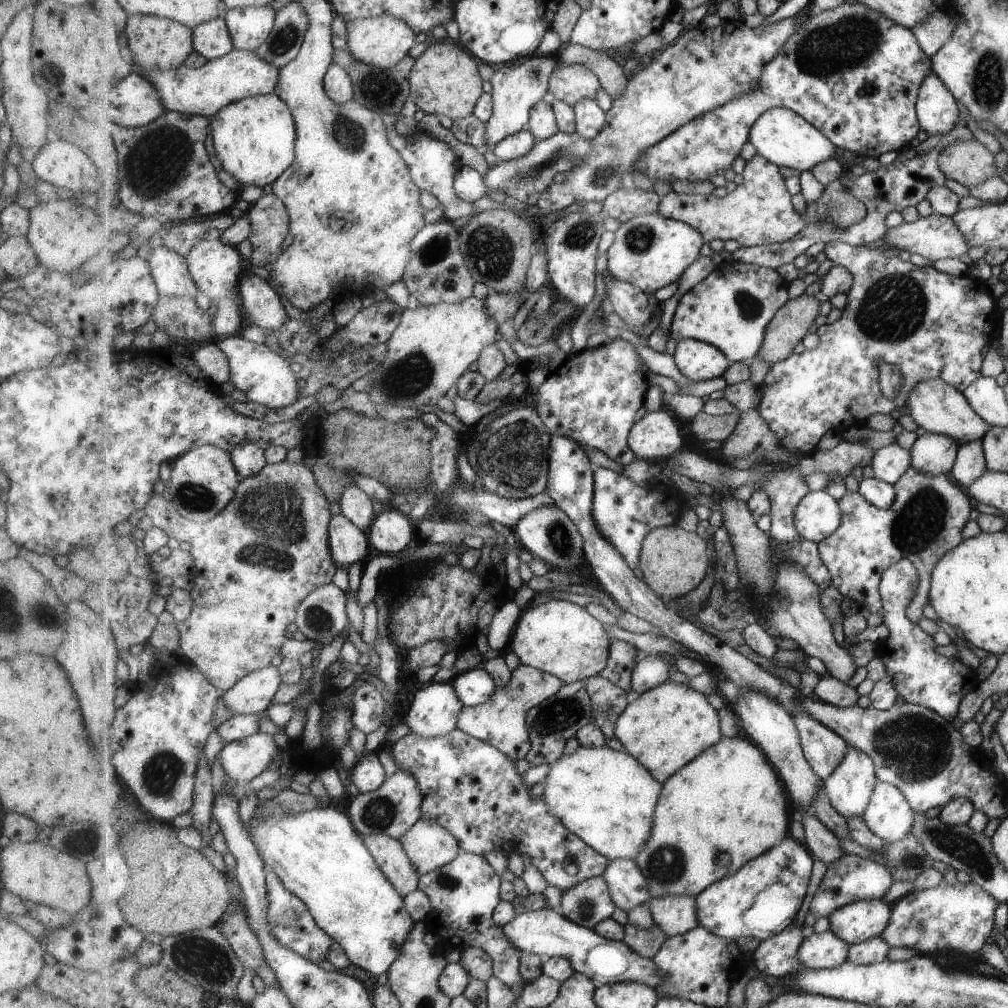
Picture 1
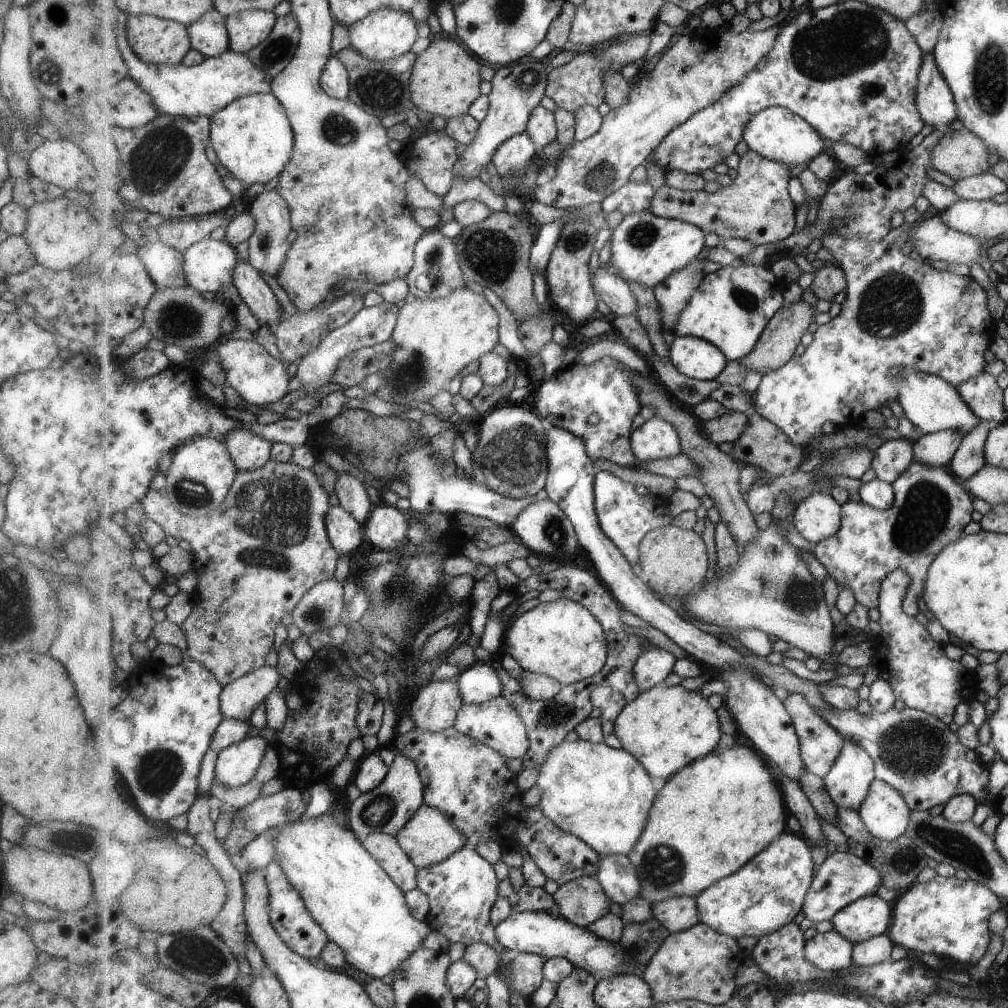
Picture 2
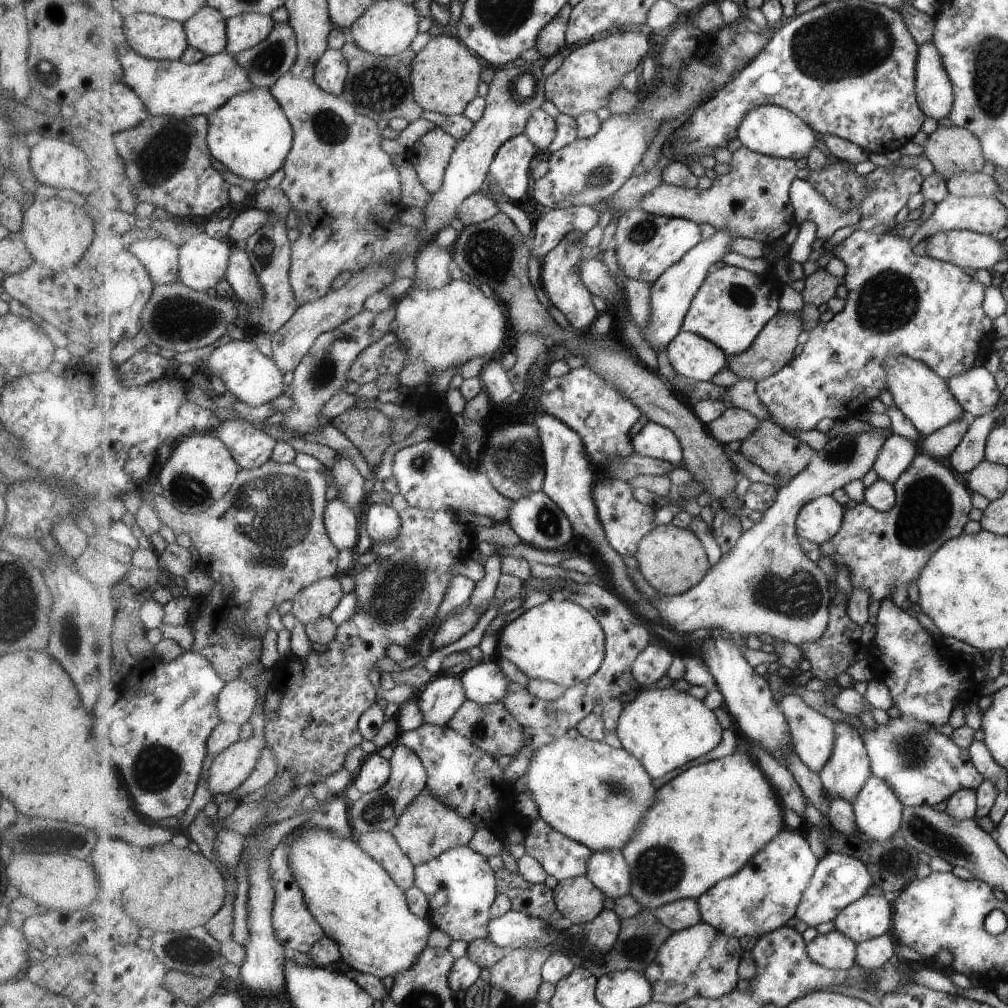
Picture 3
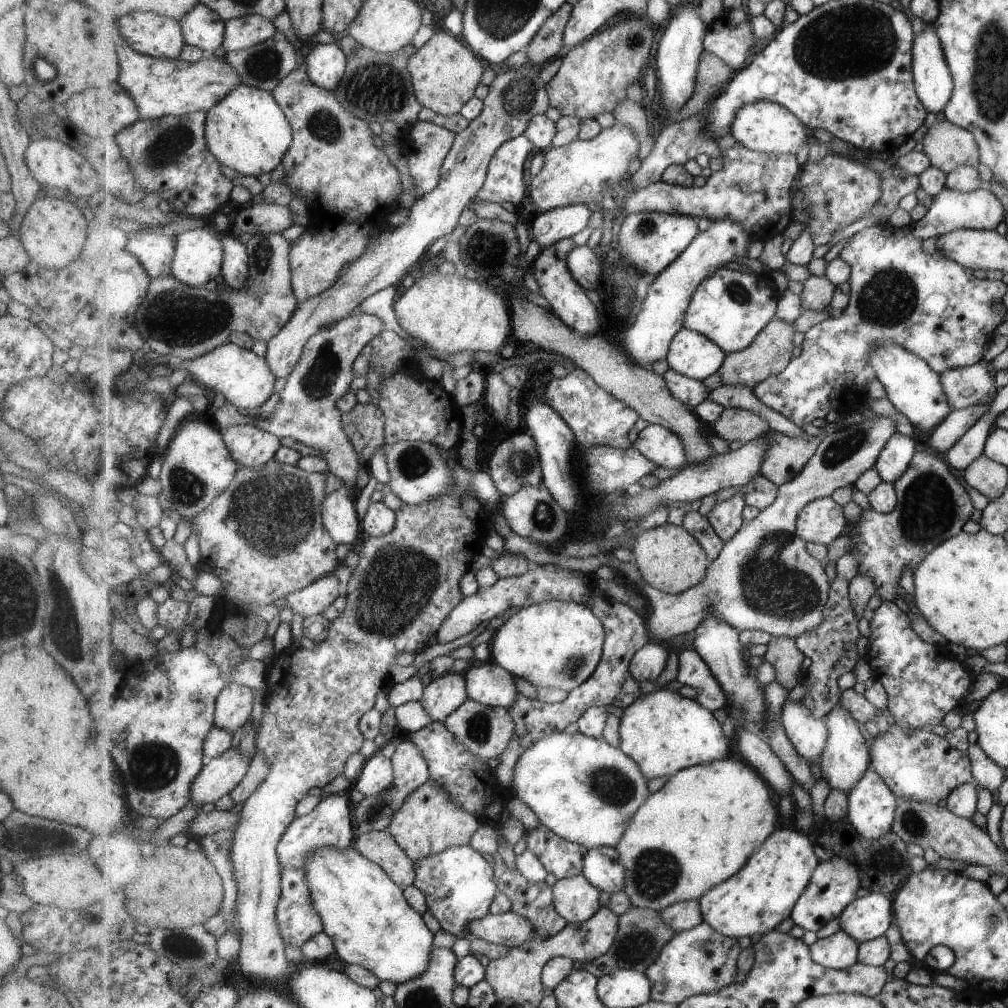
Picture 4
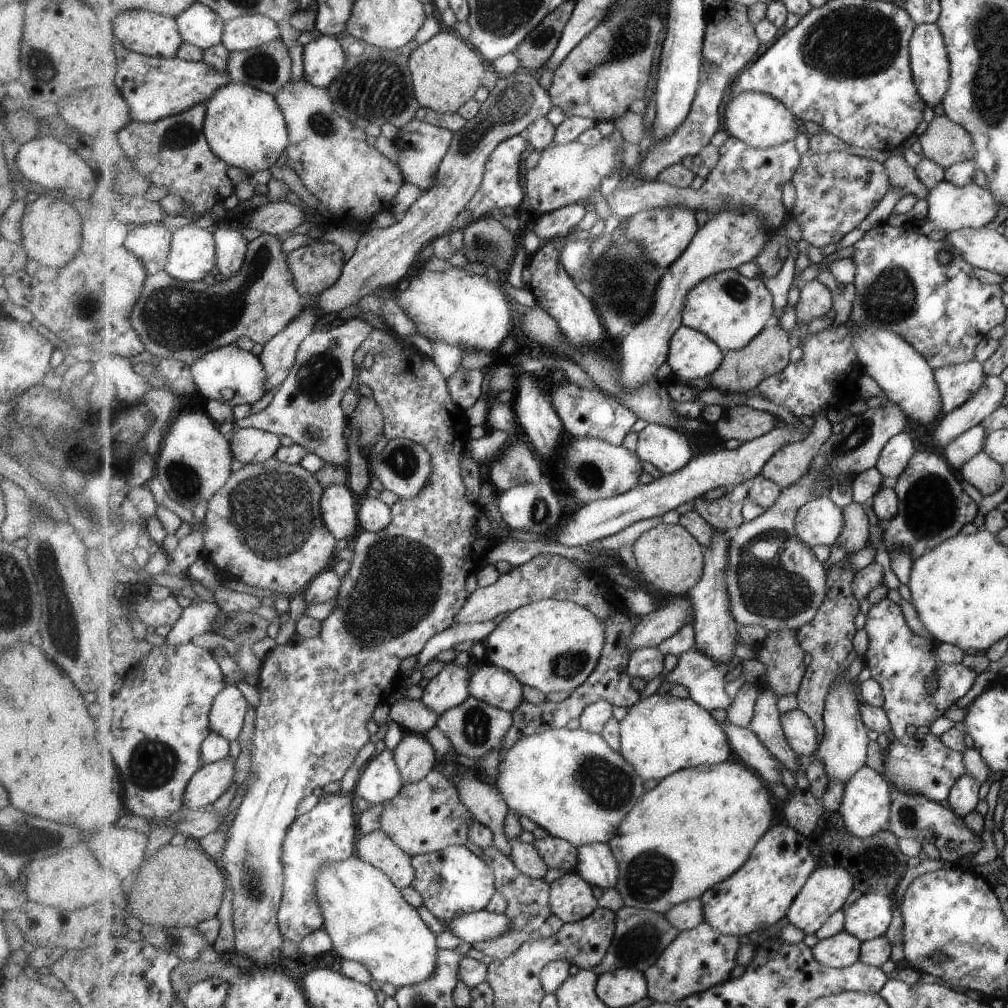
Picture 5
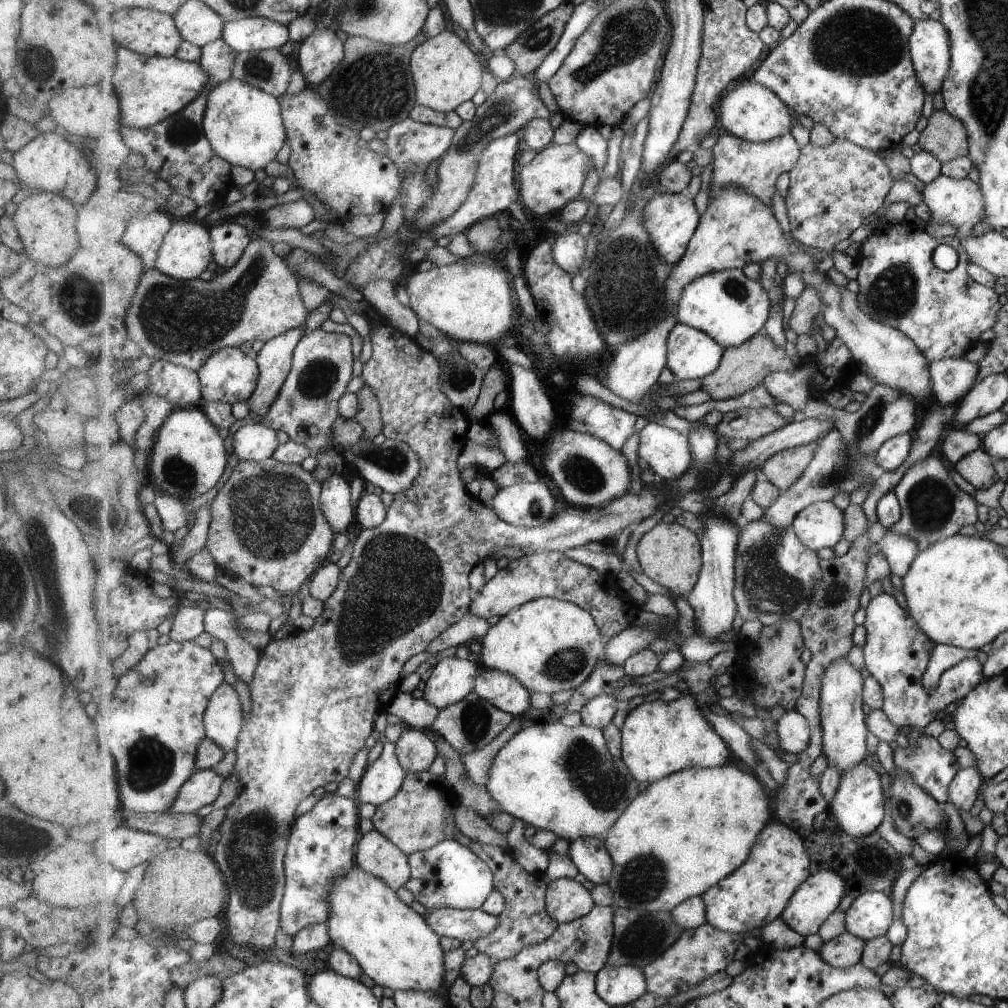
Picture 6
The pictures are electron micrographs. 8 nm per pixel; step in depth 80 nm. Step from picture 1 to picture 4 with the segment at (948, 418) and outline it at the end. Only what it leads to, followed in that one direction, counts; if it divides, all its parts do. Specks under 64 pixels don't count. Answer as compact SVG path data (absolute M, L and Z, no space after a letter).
M885 341L872 351L871 364L877 373L877 380L885 388L887 398L905 415L905 418L923 432L945 422L951 414L950 406L940 382L940 375L936 373L917 355L905 350L905 347Z

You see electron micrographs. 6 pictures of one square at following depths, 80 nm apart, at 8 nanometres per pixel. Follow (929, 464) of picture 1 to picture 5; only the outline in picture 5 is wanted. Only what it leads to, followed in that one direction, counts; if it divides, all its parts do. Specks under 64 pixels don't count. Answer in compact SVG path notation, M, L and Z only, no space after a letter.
M986 375L983 384L967 402L941 416L941 421L933 430L934 442L944 447L951 439L980 423L997 408L1005 387L998 375Z

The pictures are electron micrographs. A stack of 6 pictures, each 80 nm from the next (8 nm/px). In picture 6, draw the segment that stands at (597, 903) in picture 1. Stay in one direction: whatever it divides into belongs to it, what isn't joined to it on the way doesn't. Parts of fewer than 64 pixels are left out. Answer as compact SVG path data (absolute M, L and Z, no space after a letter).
M560 878L550 882L546 895L547 910L551 918L568 923L589 914L596 905L592 892L573 878Z

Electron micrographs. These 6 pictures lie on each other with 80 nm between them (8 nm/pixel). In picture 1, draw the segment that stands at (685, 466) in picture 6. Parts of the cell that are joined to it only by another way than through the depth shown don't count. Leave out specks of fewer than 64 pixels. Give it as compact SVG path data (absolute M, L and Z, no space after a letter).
M665 410L647 413L629 436L629 445L643 460L663 462L686 448L677 416Z

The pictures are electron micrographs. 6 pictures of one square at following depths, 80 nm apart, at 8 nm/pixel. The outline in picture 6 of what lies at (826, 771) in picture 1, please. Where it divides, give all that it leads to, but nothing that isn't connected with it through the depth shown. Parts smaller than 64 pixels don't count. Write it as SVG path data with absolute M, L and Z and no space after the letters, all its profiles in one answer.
M796 708L785 712L778 720L778 733L785 752L799 756L810 747L812 732L809 721Z

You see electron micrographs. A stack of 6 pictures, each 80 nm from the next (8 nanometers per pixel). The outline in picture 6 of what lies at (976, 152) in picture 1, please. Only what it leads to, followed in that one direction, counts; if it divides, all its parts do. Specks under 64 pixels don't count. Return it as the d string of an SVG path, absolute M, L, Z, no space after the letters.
M933 109L925 128L919 132L917 144L921 150L933 154L940 164L945 163L968 154L967 128L944 109Z

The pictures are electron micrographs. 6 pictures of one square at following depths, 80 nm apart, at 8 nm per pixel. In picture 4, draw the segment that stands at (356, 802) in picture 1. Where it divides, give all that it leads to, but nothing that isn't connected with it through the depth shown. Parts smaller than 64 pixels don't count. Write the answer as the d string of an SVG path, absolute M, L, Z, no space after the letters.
M408 738L396 746L395 753L391 757L394 764L395 778L391 786L385 787L383 792L377 796L365 796L354 806L354 828L355 839L371 831L385 831L392 824L396 812L405 804L409 795L416 792L430 779L430 766L425 758L424 752L413 741Z

